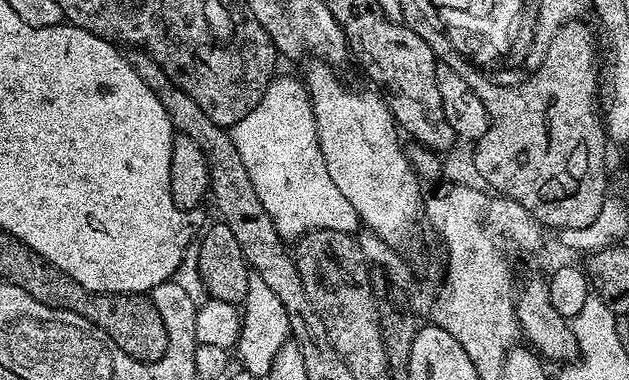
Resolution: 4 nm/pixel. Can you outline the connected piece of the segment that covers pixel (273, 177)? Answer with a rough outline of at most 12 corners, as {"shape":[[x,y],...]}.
{"shape":[[274,78],[231,127],[282,238],[350,235],[308,86]]}

